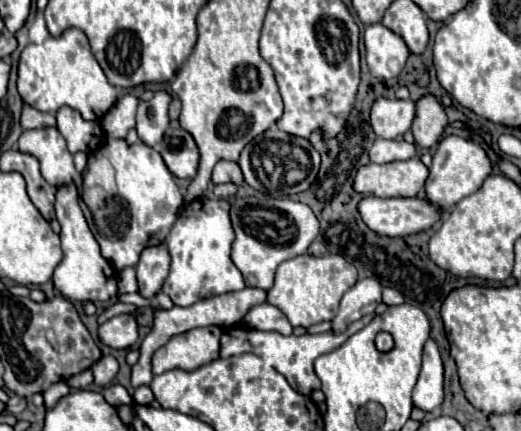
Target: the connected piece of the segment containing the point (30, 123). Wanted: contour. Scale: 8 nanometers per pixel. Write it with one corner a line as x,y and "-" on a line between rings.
24,105
22,129
38,129
38,127
56,127
56,117
52,113
42,113
30,105

